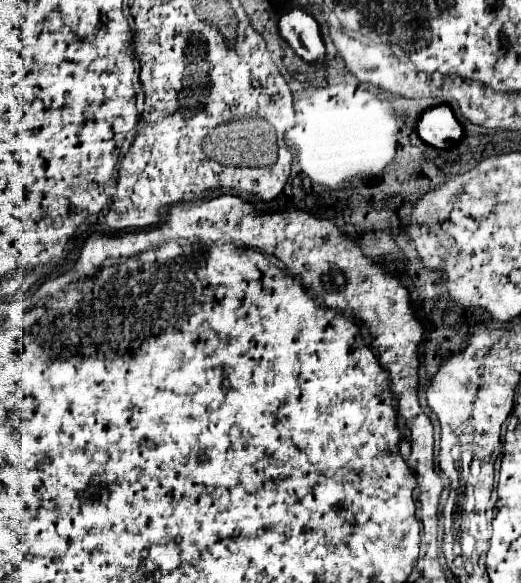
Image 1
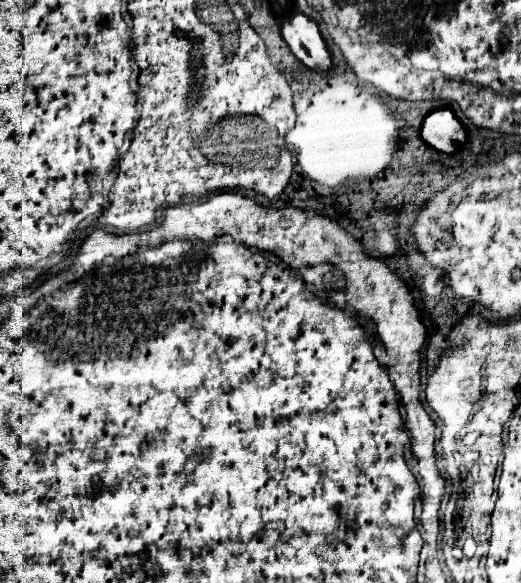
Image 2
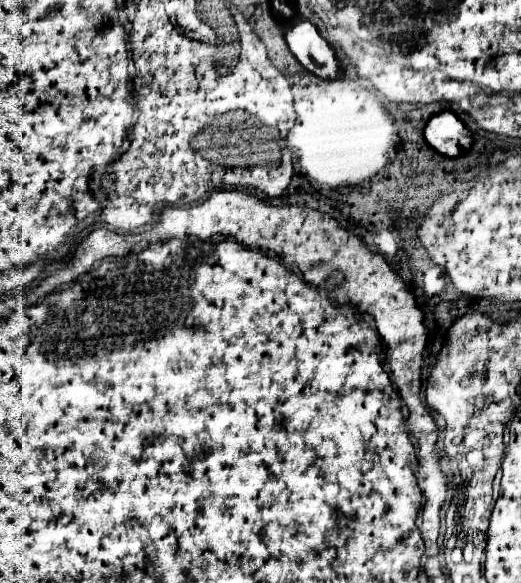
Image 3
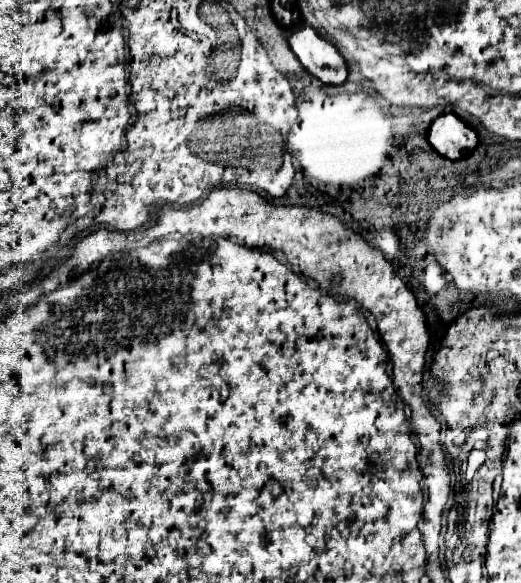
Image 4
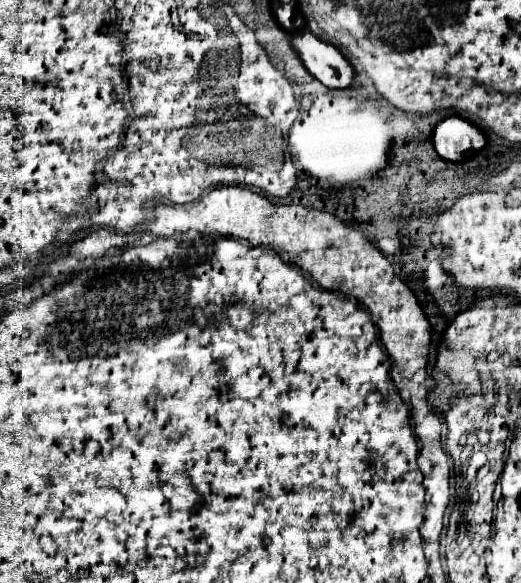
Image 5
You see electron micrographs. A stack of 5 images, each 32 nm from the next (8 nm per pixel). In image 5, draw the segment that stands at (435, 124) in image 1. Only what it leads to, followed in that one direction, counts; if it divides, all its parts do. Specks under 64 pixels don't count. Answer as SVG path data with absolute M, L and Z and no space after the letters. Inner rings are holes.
M446 116L434 126L432 144L444 160L460 162L472 158L480 148L484 148L486 138L470 122L458 116Z

